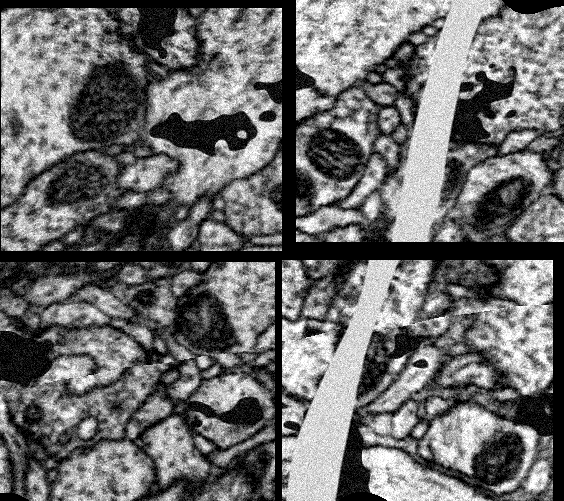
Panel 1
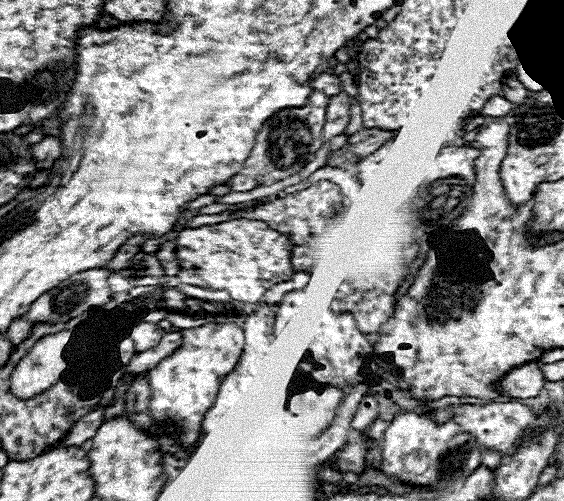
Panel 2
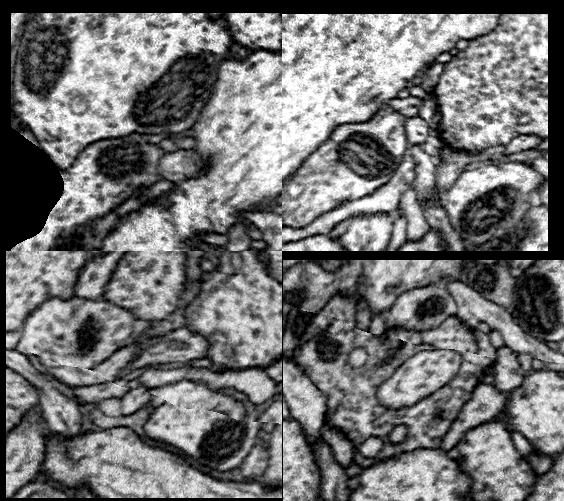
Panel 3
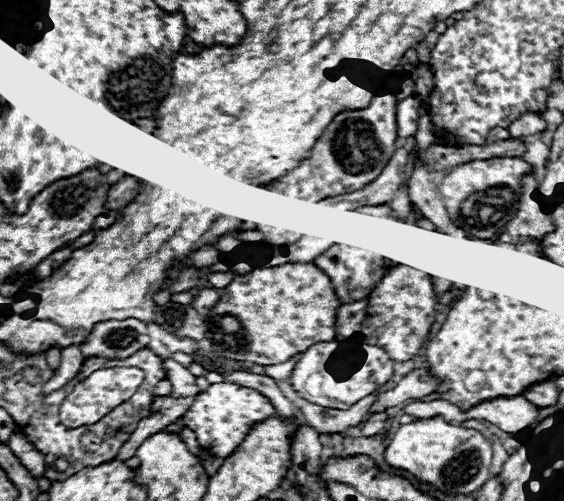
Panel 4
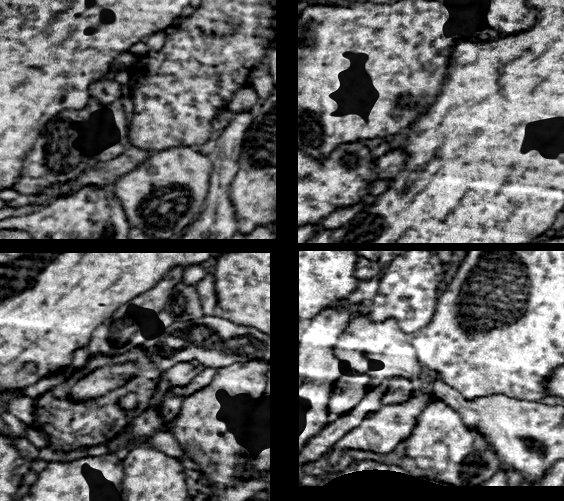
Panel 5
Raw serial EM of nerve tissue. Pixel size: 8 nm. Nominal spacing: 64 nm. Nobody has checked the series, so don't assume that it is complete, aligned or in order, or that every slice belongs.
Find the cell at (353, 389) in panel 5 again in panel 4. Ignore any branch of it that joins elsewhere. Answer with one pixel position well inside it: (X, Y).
(326, 421)

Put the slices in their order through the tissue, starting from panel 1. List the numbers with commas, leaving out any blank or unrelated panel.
1, 3, 4, 2, 5

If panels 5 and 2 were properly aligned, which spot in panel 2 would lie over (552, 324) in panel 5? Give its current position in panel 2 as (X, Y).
(513, 326)

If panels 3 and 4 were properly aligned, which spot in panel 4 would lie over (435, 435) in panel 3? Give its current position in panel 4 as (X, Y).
(118, 445)

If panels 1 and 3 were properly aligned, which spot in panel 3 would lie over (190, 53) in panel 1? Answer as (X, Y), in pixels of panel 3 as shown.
(276, 39)

